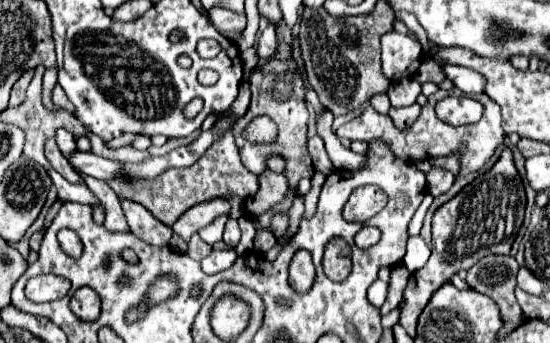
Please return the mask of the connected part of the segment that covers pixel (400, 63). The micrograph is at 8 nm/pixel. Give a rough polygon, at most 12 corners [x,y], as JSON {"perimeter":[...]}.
{"perimeter":[[411,34],[381,36],[385,76],[415,76],[421,44]]}

